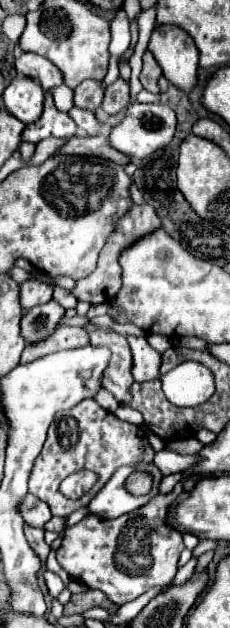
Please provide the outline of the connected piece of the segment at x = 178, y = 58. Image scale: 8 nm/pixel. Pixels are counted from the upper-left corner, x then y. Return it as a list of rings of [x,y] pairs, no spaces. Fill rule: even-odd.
[[[163,25],[153,31],[149,49],[163,69],[163,77],[181,91],[193,91],[197,85],[199,53],[193,39],[175,25]]]

